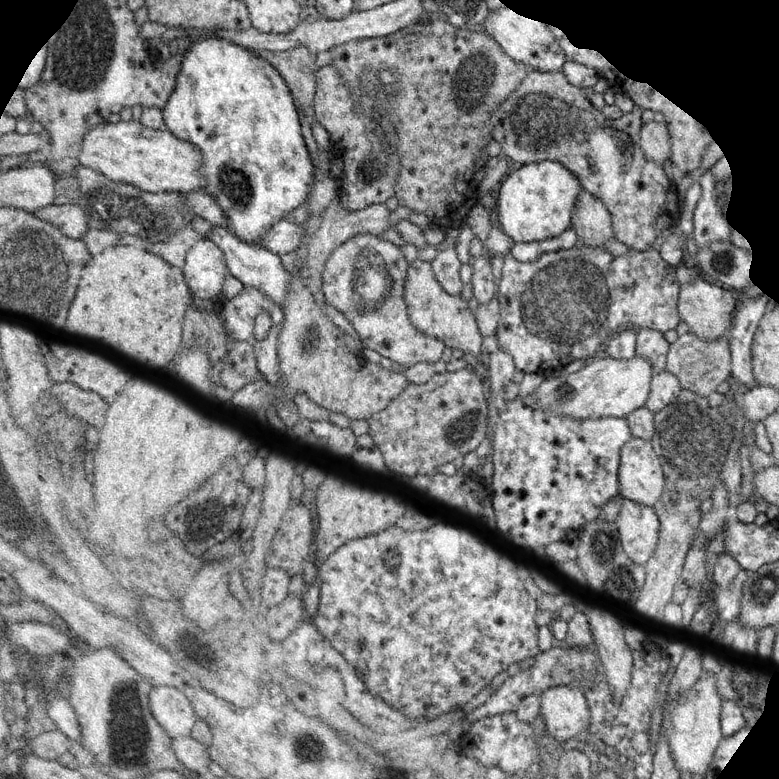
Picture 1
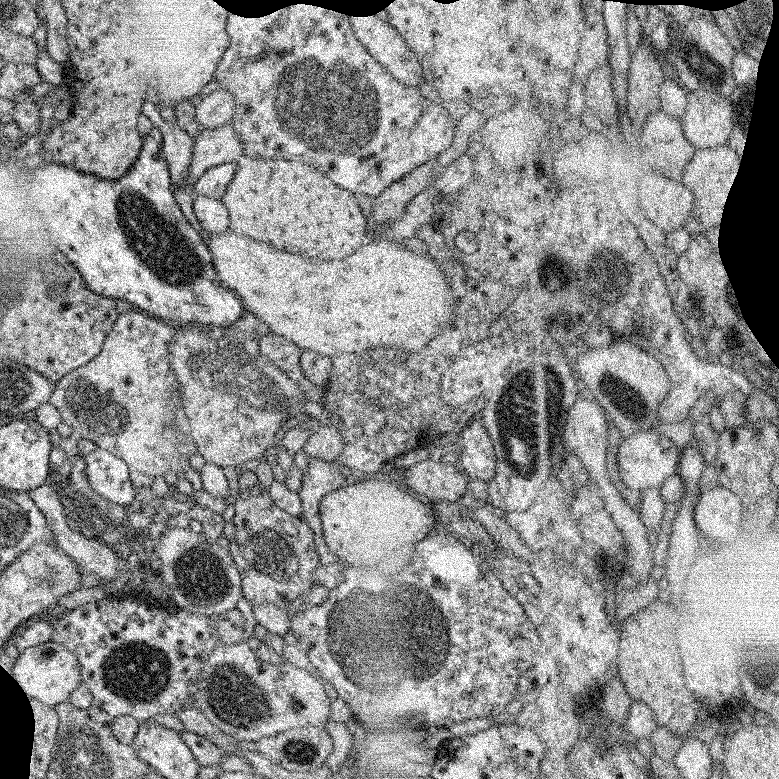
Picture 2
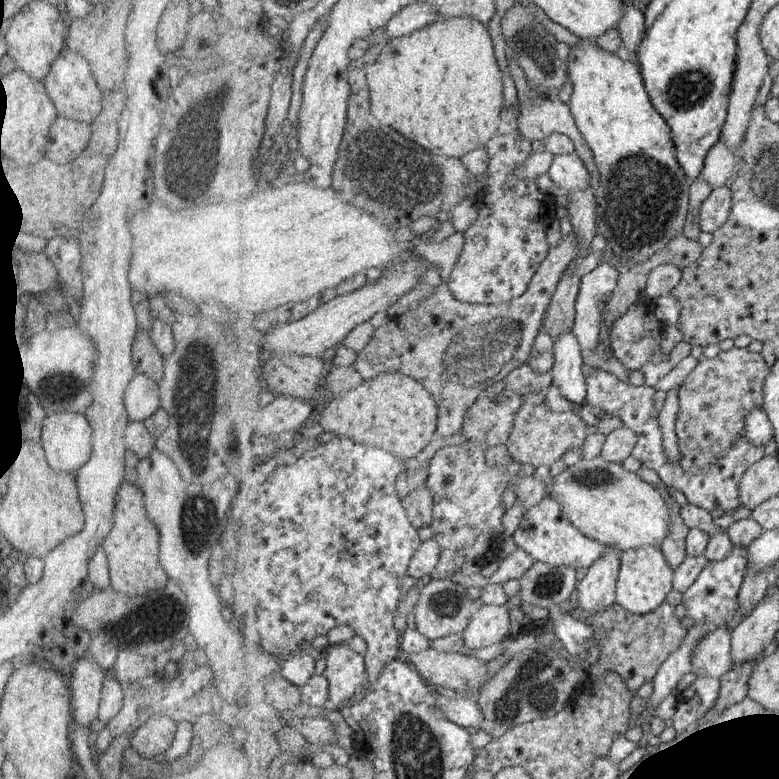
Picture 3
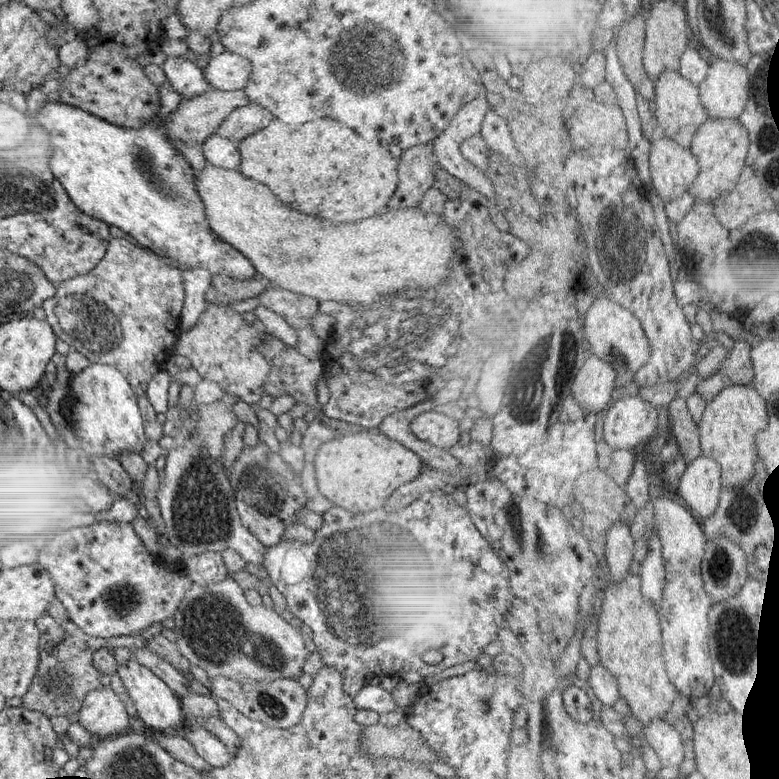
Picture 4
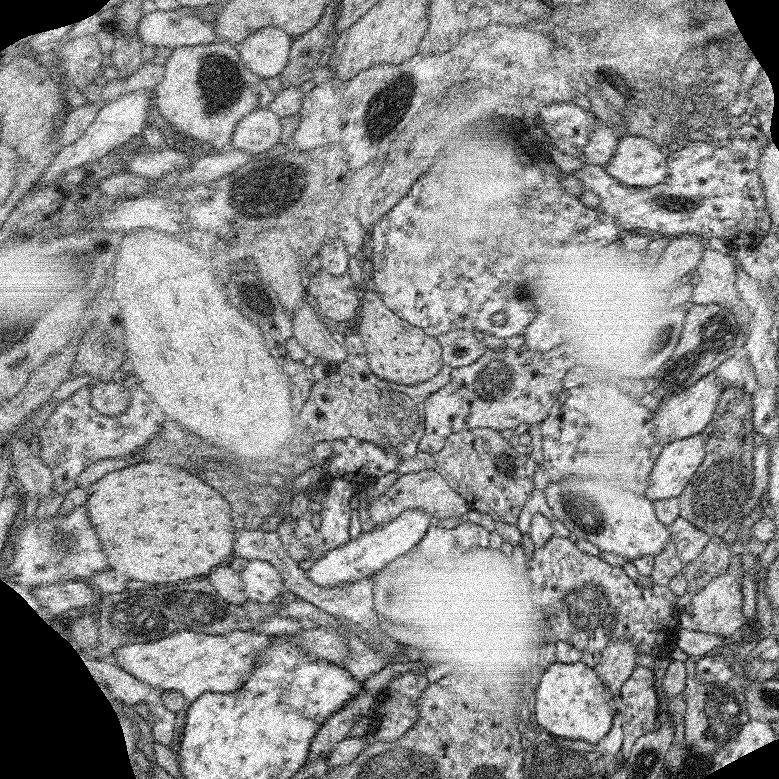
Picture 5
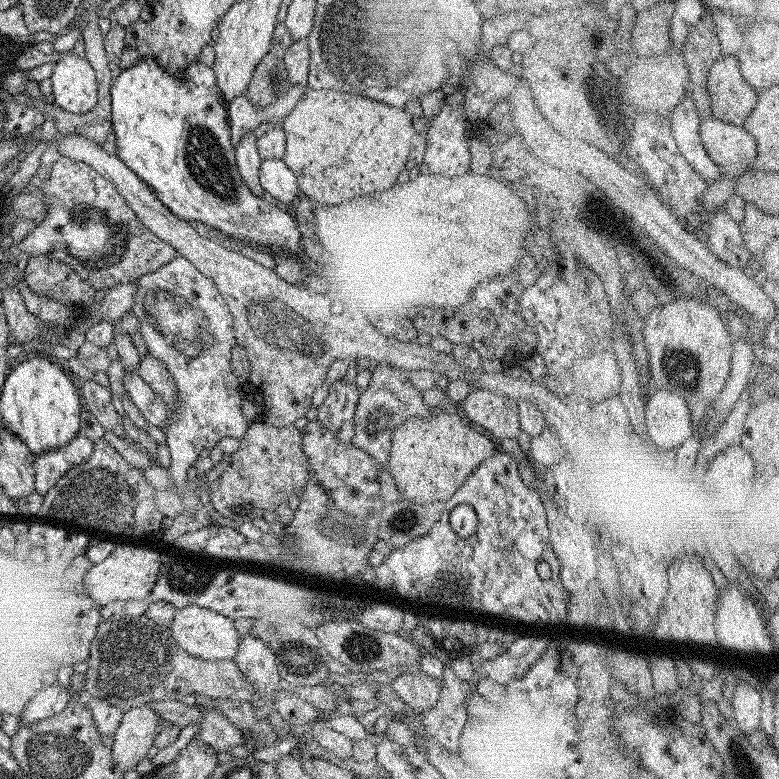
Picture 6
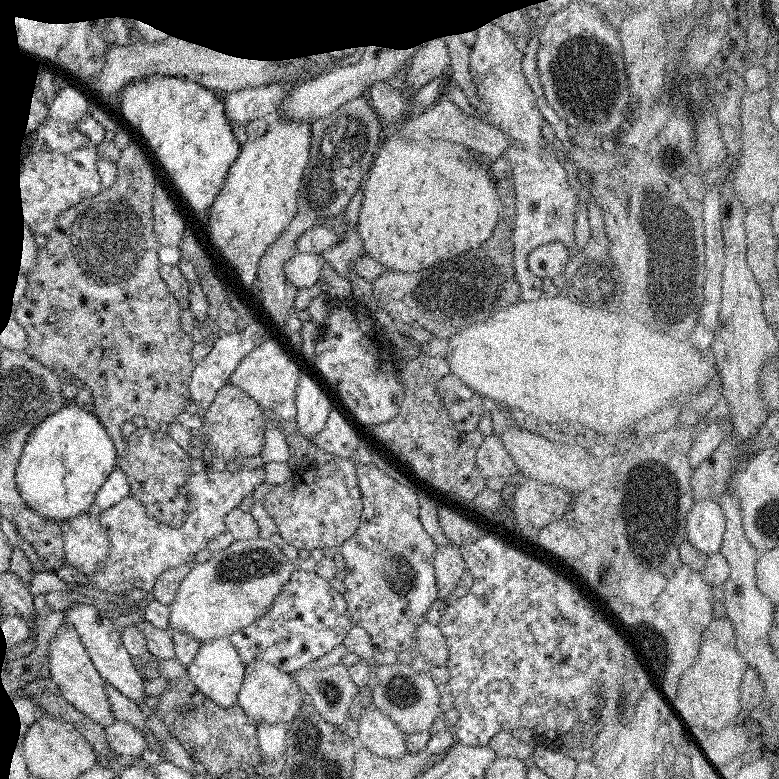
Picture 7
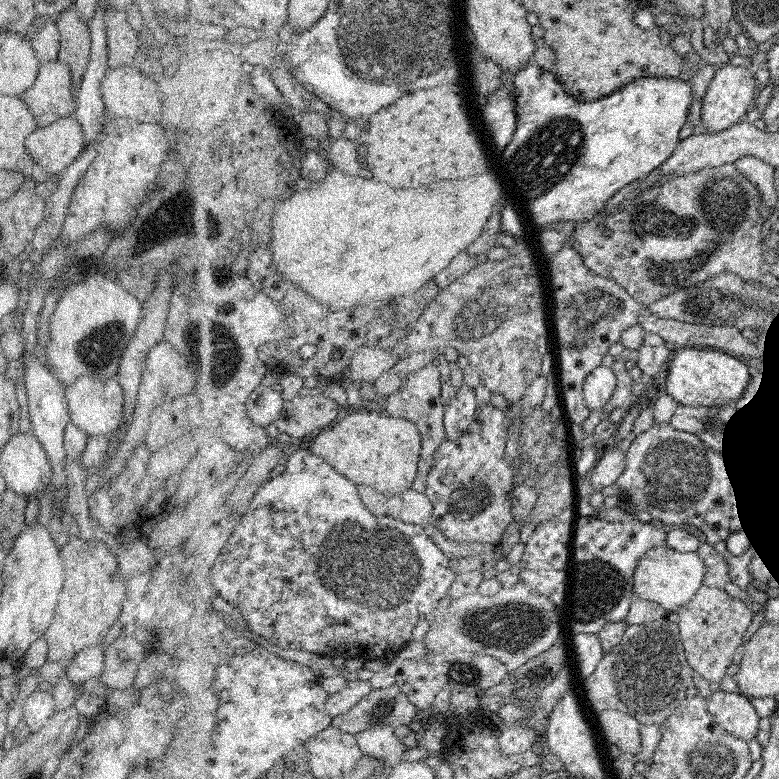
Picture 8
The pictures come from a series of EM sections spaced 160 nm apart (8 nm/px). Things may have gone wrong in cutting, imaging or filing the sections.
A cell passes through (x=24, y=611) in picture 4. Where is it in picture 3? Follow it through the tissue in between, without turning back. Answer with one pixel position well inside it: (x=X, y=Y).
(x=604, y=502)

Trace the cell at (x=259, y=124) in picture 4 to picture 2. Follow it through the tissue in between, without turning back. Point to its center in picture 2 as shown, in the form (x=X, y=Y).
(x=215, y=182)

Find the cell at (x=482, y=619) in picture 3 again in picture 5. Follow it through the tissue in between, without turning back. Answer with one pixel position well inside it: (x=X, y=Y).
(x=678, y=264)

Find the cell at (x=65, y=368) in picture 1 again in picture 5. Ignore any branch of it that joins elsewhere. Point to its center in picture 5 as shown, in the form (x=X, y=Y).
(x=77, y=434)

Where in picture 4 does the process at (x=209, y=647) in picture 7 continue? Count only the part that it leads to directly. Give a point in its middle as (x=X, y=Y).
(x=158, y=706)

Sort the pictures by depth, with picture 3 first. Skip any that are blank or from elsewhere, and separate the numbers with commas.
3, 7, 5, 1, 6, 8, 2, 4

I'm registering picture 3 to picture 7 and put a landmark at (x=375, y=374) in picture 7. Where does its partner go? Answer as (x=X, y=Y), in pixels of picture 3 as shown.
(x=479, y=261)

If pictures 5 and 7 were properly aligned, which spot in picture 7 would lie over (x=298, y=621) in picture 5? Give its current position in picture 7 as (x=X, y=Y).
(x=255, y=275)

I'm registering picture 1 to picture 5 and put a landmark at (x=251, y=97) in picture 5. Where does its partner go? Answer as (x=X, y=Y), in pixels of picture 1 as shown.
(x=157, y=745)

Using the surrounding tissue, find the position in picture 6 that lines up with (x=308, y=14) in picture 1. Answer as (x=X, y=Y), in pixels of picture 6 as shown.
(x=59, y=111)

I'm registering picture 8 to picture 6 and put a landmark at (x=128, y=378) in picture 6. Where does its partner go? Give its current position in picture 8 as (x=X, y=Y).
(x=622, y=364)

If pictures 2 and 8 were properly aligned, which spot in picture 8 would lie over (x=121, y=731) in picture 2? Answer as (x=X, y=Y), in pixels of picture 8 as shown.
(x=616, y=646)

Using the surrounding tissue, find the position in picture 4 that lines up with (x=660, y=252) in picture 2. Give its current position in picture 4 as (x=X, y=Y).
(x=665, y=221)

